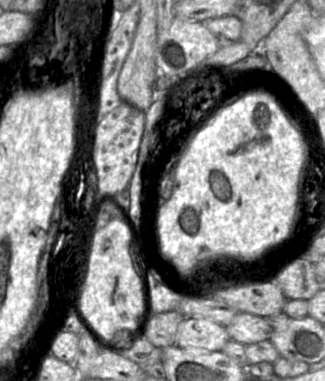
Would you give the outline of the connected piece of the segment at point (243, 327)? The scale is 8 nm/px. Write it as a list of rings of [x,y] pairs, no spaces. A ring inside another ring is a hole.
[[[246,312],[237,313],[226,330],[230,339],[243,345],[268,340],[274,331],[266,318]]]

